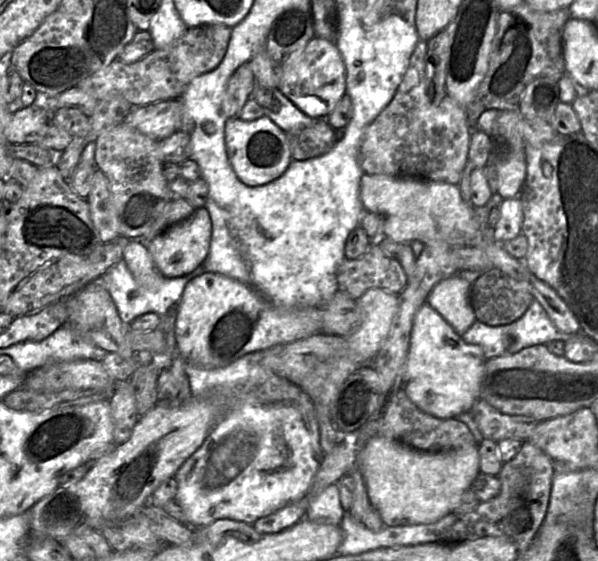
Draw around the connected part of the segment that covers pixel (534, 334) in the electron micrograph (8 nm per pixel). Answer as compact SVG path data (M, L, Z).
M535 299L523 316L516 321L507 325L492 326L476 319L473 325L462 335L462 338L469 344L480 345L488 360L493 357L512 355L534 345L547 345L556 340L566 342L573 336L574 334L566 334L557 329L542 305Z

